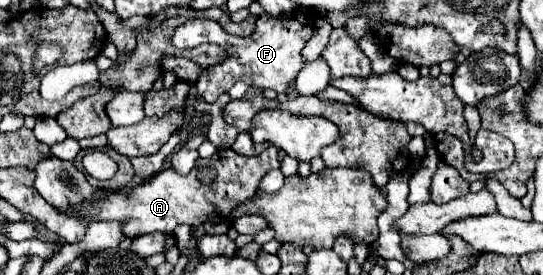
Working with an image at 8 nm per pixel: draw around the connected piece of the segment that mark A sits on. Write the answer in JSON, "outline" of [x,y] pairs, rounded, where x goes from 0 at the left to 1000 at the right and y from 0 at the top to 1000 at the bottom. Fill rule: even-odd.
{"outline":[[[495,531],[473,567],[444,567],[425,538],[403,538],[389,575],[366,575],[344,640],[308,611],[297,618],[282,655],[241,684],[234,705],[186,691],[186,742],[157,756],[157,771],[149,771],[149,800],[219,800],[227,807],[227,851],[234,865],[282,844],[315,851],[330,815],[363,822],[392,793],[418,800],[436,742],[444,749],[470,713],[477,655],[495,618],[517,611],[510,553],[510,531]]]}

